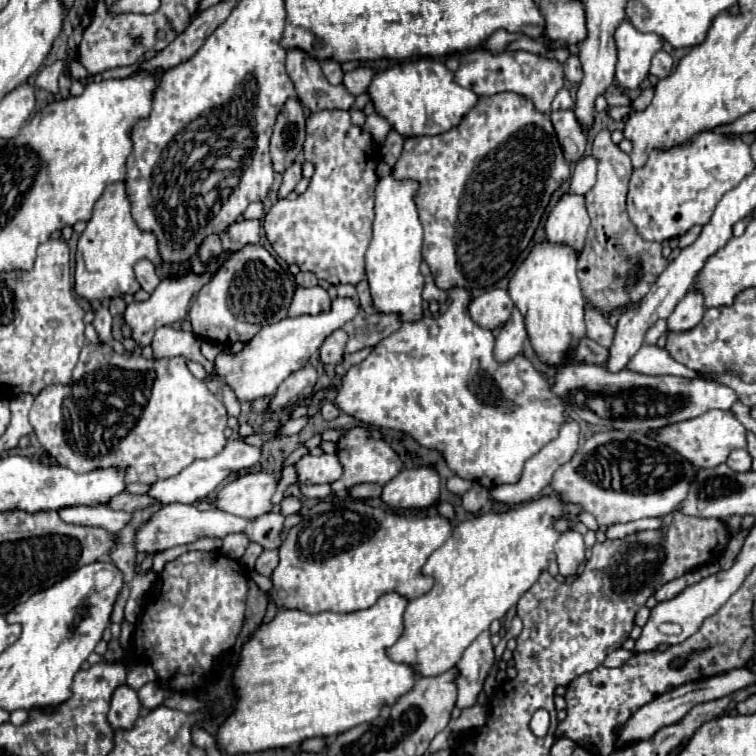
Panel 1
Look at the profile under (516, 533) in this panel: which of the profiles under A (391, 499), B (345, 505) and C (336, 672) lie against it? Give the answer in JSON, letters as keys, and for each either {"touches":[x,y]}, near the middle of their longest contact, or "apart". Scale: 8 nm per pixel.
{"A":"apart","B":{"touches":[426,561]},"C":{"touches":[396,641]}}

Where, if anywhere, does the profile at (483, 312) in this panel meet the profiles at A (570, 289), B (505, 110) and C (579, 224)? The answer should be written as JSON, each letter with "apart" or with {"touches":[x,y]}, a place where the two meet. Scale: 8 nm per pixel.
{"A":{"touches":[511,298]},"B":{"touches":[485,289]},"C":"apart"}

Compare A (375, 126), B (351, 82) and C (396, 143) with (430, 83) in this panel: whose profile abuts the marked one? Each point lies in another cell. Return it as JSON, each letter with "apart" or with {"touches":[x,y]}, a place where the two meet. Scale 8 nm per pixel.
{"A":{"touches":[384,118]},"B":{"touches":[372,80]},"C":{"touches":[398,132]}}

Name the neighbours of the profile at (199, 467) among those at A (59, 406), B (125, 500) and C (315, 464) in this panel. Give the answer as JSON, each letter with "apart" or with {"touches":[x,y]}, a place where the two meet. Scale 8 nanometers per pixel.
{"A":{"touches":[190,464]},"B":{"touches":[152,497]},"C":"apart"}

